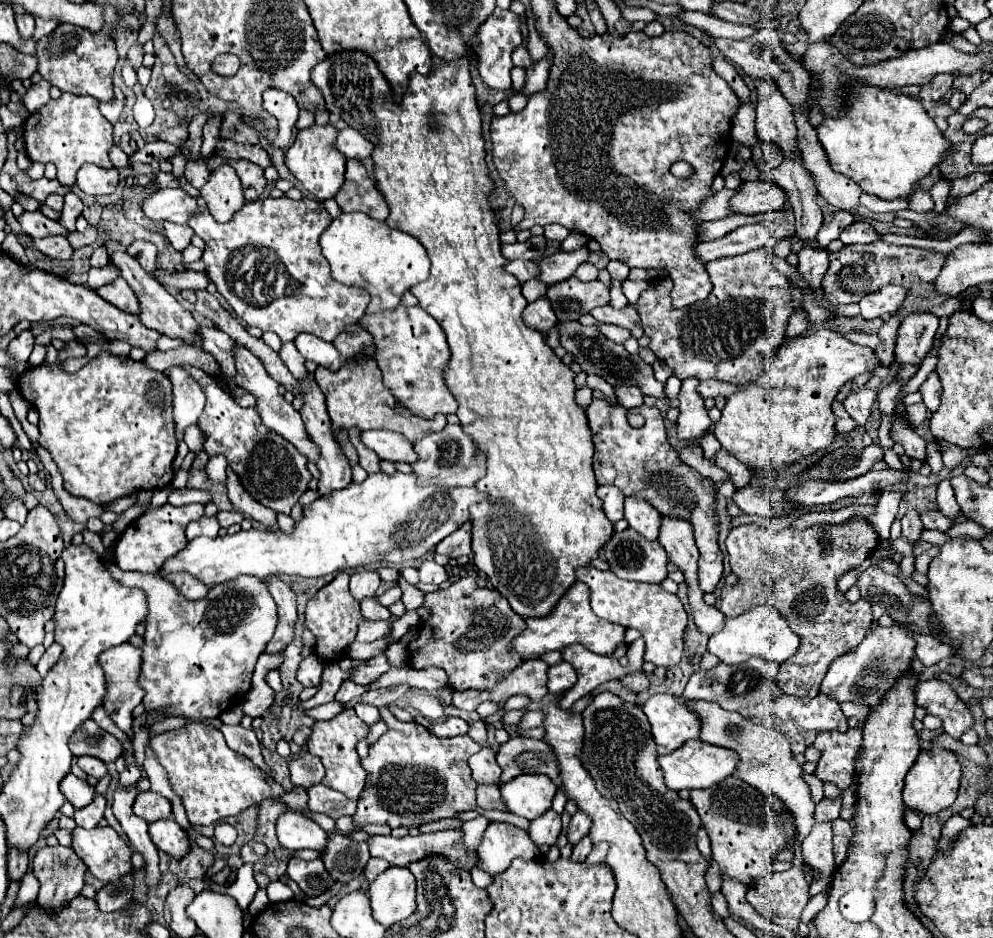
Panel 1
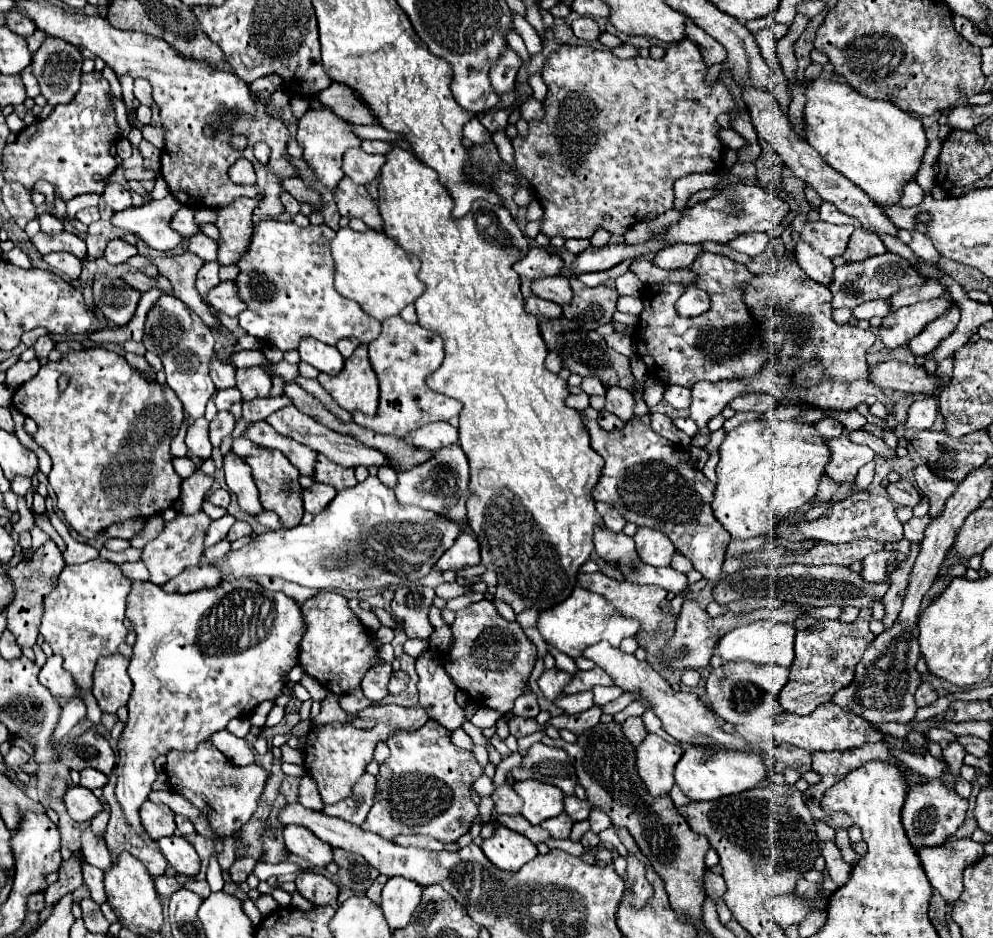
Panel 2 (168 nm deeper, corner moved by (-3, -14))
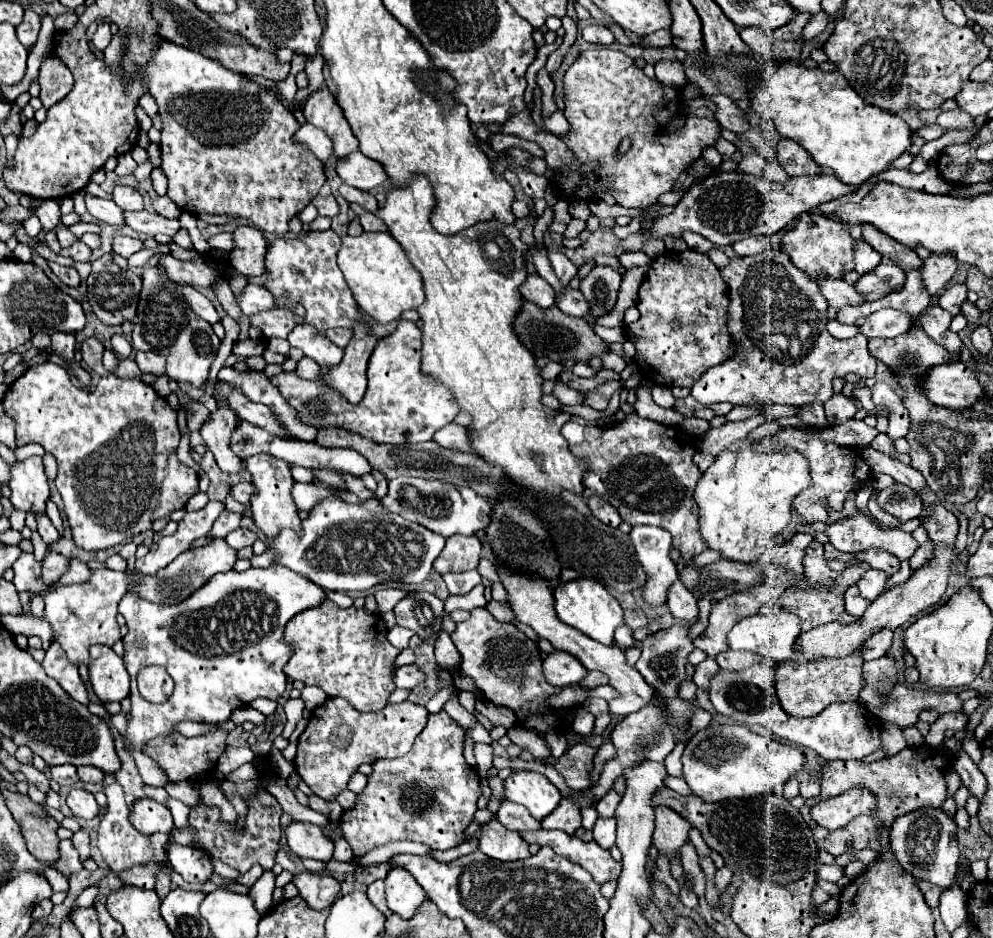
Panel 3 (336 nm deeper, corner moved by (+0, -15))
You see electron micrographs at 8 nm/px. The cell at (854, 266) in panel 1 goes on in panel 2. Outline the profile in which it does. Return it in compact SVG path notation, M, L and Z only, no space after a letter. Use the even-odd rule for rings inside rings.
M895 253L877 255L871 259L865 259L861 263L847 263L843 267L837 267L833 273L831 293L833 293L833 307L857 307L863 299L885 299L887 295L895 295L899 289L913 287L917 283L923 283L921 275L911 267L911 263L905 257L899 257Z

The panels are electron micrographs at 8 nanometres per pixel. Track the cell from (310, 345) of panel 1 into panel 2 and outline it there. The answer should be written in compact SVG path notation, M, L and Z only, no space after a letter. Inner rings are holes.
M303 337L297 351L303 361L311 363L313 367L317 367L319 371L329 373L329 375L337 375L345 361L343 355L337 351L337 347L323 345L321 341L317 341L313 337Z

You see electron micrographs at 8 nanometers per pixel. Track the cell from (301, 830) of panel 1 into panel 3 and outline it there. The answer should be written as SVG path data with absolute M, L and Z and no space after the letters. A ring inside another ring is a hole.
M290 822L286 828L286 838L290 850L300 858L314 858L322 862L328 862L332 858L334 844L314 824Z

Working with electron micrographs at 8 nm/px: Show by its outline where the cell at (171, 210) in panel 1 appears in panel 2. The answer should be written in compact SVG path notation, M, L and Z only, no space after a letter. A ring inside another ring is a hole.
M167 195L161 201L151 201L141 207L125 207L111 215L111 223L127 233L137 235L149 247L159 251L171 251L181 243L181 235L171 231L169 219L173 211L181 207L173 195Z

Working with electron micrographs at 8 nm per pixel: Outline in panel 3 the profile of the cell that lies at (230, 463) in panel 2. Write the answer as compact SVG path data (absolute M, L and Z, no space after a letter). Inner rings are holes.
M218 408L212 414L212 420L206 422L200 430L206 446L210 448L210 452L214 454L218 466L222 472L226 474L240 474L242 472L242 460L238 456L234 456L234 452L230 450L230 436L234 432L234 428L238 426L238 416L230 410Z

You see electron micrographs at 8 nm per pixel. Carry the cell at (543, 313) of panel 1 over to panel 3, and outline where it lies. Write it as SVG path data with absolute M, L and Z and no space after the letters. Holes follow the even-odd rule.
M528 276L520 288L520 294L524 300L530 300L530 302L538 304L540 308L552 308L554 306L554 290L540 276Z

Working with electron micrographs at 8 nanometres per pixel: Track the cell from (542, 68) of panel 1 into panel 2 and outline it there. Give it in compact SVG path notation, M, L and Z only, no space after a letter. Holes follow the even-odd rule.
M533 97L521 107L521 119L525 119L527 123L529 123L529 121L541 121L543 115L545 115L543 105L541 105L537 99L533 99Z

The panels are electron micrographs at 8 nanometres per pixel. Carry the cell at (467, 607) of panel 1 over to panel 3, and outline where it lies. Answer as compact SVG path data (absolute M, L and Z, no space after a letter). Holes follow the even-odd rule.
M474 608L470 612L470 618L456 624L456 630L452 634L452 642L456 644L462 662L460 672L474 680L476 688L496 706L504 706L514 710L518 720L530 728L536 730L540 736L544 736L548 730L562 730L568 728L574 712L572 710L550 710L546 708L544 700L550 694L556 694L560 688L554 688L546 682L542 674L542 660L540 650L532 640L524 636L514 624L498 622L486 608Z

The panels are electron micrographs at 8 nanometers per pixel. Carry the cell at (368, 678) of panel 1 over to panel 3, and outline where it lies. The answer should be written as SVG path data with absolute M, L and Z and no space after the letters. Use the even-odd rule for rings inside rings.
M414 664L402 666L402 668L398 668L394 672L394 684L396 684L396 688L408 688L410 690L410 688L418 686L422 680L424 680L424 674Z

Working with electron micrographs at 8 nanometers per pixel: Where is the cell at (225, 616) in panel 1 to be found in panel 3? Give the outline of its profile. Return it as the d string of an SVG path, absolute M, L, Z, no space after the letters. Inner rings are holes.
M284 566L270 568L250 568L246 572L224 572L212 576L200 590L182 600L180 604L154 604L142 600L140 596L126 594L120 600L120 614L126 618L128 634L122 638L124 642L124 666L132 678L130 692L130 718L128 730L124 734L124 748L132 756L134 752L144 752L146 744L160 736L176 734L178 722L210 722L220 724L230 720L230 714L236 708L248 706L256 698L272 698L278 700L286 690L286 674L284 666L294 654L294 648L284 638L286 622L298 612L318 606L326 600L326 594L320 586L312 584L304 576L292 572ZM146 666L162 666L170 678L174 680L172 698L164 704L152 704L144 700L136 688L136 674Z

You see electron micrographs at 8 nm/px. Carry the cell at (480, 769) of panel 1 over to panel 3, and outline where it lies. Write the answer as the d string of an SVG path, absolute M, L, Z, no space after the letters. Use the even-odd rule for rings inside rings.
M504 800L504 802L502 802L496 818L498 818L506 828L510 828L510 830L514 830L514 832L526 832L526 830L538 830L538 828L540 828L540 822L534 820L524 806L514 804L514 802L510 802L510 800Z

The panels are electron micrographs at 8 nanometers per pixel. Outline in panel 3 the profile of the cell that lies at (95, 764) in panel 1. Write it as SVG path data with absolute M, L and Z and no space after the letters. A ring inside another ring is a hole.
M80 766L78 768L78 778L82 782L90 782L90 784L98 784L104 780L104 772L100 768L94 766Z

